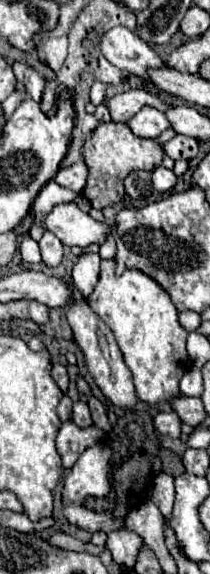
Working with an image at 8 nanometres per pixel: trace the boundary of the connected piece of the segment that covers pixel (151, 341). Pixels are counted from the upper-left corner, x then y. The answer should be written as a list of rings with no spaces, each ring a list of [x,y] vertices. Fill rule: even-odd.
[[[101,260],[101,276],[87,302],[113,330],[125,356],[125,364],[133,374],[137,396],[151,406],[173,398],[173,394],[177,394],[179,380],[189,366],[185,352],[187,332],[179,326],[177,308],[169,294],[165,294],[163,286],[143,272],[123,272],[117,276],[115,260]]]

